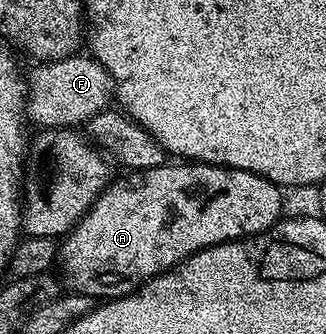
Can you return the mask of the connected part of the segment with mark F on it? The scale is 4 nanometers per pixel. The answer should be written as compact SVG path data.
M88 54L49 60L36 66L30 76L30 99L26 112L41 129L71 128L87 125L94 114L105 111L114 96L114 85L108 71Z

